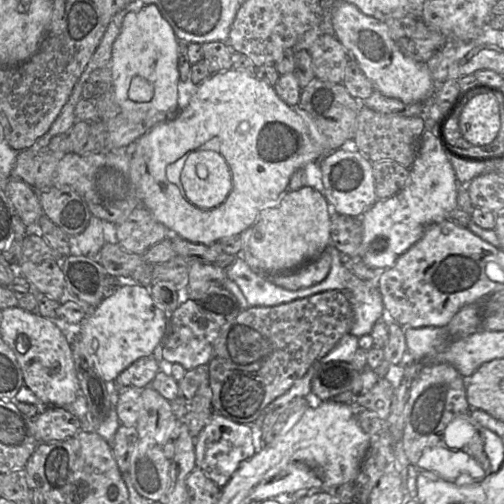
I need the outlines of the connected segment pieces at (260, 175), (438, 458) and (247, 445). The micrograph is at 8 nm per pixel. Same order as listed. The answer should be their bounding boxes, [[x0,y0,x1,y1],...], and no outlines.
[[129,69,317,244],[415,447,488,482],[195,412,254,489]]

